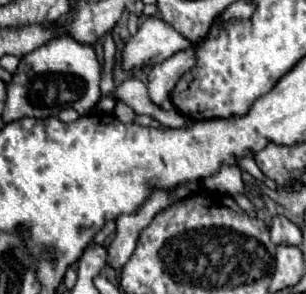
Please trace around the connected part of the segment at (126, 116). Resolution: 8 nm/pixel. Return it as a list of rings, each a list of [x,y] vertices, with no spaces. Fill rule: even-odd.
[[[117,102],[117,104],[115,104],[113,114],[115,114],[121,122],[133,122],[133,116],[135,116],[135,112],[133,112],[127,104],[123,104],[123,102]]]

